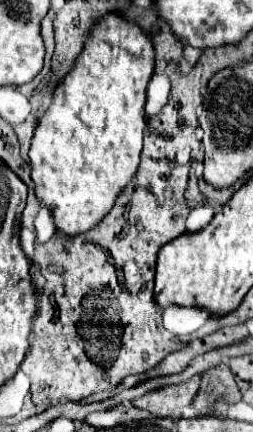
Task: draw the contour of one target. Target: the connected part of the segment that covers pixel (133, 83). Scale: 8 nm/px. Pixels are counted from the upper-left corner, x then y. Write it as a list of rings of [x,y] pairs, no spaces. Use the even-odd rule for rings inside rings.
[[[101,16],[93,24],[91,34],[89,34],[89,38],[83,44],[83,52],[77,56],[73,68],[65,74],[65,78],[61,80],[61,84],[57,84],[57,88],[53,92],[53,98],[51,98],[51,104],[49,104],[47,112],[43,114],[43,118],[39,120],[37,128],[35,128],[35,136],[31,140],[31,150],[29,150],[29,160],[31,160],[31,166],[33,166],[31,178],[35,182],[35,194],[41,200],[41,204],[45,204],[45,206],[49,206],[53,210],[55,226],[57,226],[59,232],[63,232],[67,236],[75,236],[79,232],[87,232],[93,226],[97,226],[101,222],[101,218],[111,210],[117,194],[127,186],[127,182],[137,172],[139,154],[141,154],[141,142],[143,142],[143,132],[145,132],[145,126],[147,126],[147,118],[145,118],[145,102],[147,102],[147,96],[145,96],[145,90],[147,90],[147,84],[149,84],[149,80],[153,76],[153,70],[155,70],[155,50],[153,50],[151,38],[149,36],[143,36],[143,30],[135,22],[127,20],[125,16]]]

